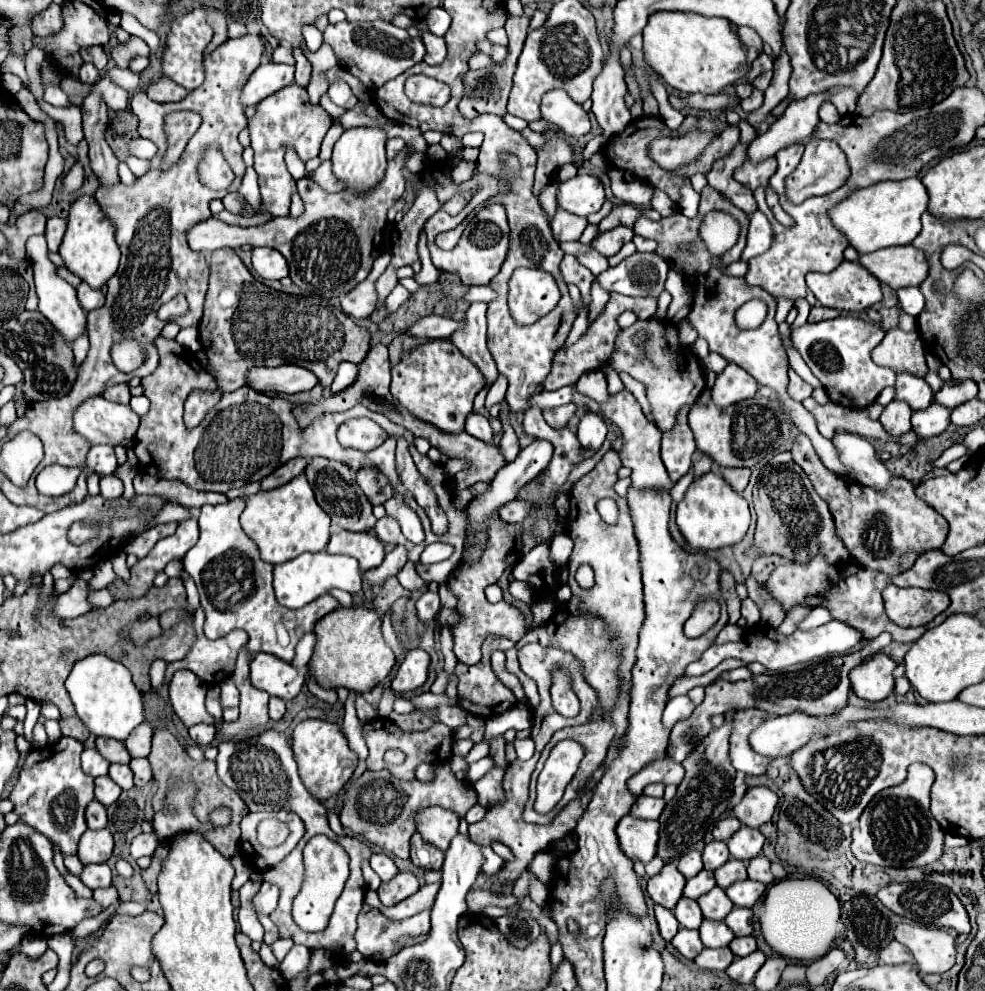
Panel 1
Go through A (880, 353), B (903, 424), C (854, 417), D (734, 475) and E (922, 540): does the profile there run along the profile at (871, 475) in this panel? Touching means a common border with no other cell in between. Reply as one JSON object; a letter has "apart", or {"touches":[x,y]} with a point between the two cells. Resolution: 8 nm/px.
{"A":"apart","B":"apart","C":{"touches":[850,432]},"D":"apart","E":{"touches":[873,487]}}

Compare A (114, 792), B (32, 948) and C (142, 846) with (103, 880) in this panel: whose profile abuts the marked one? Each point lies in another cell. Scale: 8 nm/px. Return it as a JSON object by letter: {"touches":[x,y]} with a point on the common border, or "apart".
{"A":"apart","B":"apart","C":"apart"}

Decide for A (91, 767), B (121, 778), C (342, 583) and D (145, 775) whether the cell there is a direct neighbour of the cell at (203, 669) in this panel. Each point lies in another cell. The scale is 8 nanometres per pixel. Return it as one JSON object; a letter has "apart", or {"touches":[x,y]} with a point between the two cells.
{"A":"apart","B":"apart","C":"apart","D":"apart"}

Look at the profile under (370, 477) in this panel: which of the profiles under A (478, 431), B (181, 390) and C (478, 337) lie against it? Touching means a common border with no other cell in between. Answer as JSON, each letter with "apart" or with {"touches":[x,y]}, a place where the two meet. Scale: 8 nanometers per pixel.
{"A":"apart","B":{"touches":[382,473]},"C":"apart"}

